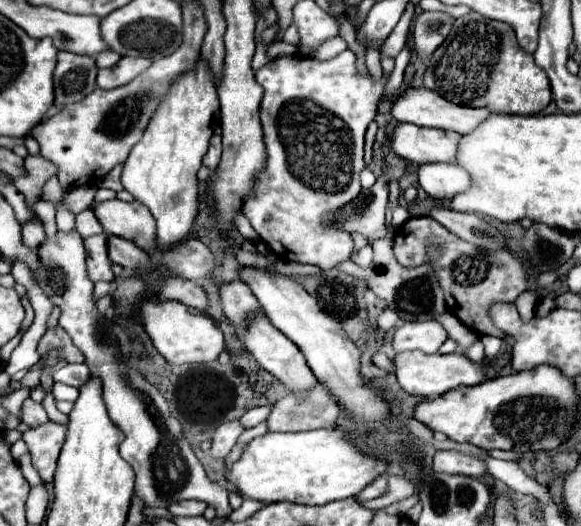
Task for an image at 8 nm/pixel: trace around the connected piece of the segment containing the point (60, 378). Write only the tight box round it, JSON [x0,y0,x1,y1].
[54,364,90,386]

